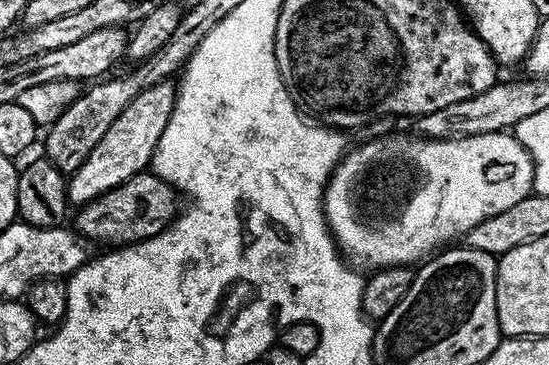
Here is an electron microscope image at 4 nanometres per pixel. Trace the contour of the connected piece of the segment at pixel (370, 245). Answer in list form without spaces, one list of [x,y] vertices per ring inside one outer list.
[[[497,131],[459,139],[427,139],[417,133],[382,135],[359,147],[351,146],[334,166],[326,183],[326,224],[351,260],[359,259],[370,269],[405,267],[461,240],[480,221],[504,213],[516,201],[524,201],[533,186],[533,161],[513,134]]]

